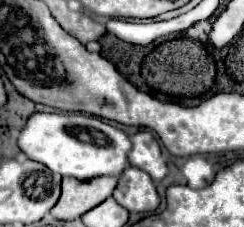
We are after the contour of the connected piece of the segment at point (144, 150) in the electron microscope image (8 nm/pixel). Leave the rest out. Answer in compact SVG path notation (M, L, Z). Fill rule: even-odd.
M138 131L138 133L130 135L130 141L132 141L132 149L128 153L130 165L146 171L154 179L154 183L162 181L168 173L168 165L162 157L162 151L160 151L160 145L158 145L154 133Z

